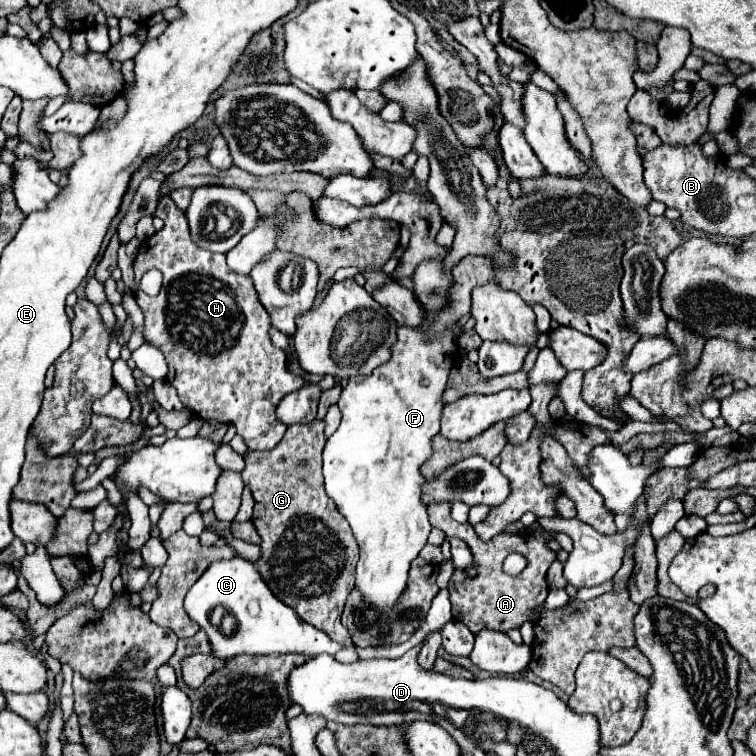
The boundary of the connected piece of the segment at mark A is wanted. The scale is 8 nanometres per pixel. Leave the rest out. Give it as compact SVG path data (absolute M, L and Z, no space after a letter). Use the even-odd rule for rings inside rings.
M431 504L429 508L429 520L431 526L443 530L447 537L457 537L467 542L467 546L473 552L477 574L473 578L465 576L461 570L455 570L451 582L449 582L449 594L453 604L453 618L463 622L473 634L491 628L499 632L507 632L511 628L519 628L523 622L529 620L529 614L533 608L541 606L547 598L547 570L556 560L556 554L547 546L547 542L553 539L552 532L539 532L536 534L525 533L520 536L505 536L497 534L489 542L481 542L479 536L475 536L473 526L469 523L460 524L449 516L451 504ZM513 552L522 553L527 559L527 568L519 576L503 576L501 564L507 554Z

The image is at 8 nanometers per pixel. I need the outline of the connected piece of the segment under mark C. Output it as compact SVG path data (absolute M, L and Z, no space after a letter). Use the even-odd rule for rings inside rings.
M235 556L233 560L219 560L213 562L209 570L189 588L185 596L185 612L193 622L199 624L201 630L207 632L211 652L215 658L235 658L241 654L305 654L315 656L321 652L335 654L341 646L333 642L325 632L317 630L311 624L305 624L305 620L299 618L299 614L281 602L263 582L259 570L255 564L243 560L241 556ZM215 606L223 606L229 610L237 620L237 630L231 636L225 636L221 630L209 630L213 628L209 624L209 614Z

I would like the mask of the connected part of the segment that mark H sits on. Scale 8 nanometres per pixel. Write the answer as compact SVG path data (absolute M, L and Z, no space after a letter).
M169 196L159 200L155 216L161 218L165 226L141 244L133 262L135 284L139 284L141 276L151 268L157 268L163 274L163 286L157 296L147 296L141 290L135 294L135 300L145 316L145 340L161 348L167 356L167 380L177 388L179 400L185 406L191 406L197 416L235 424L237 434L245 440L249 450L275 448L287 430L287 426L275 418L275 406L285 394L301 388L303 380L287 370L285 352L273 346L269 338L269 314L257 298L251 276L231 272L225 264L225 254L201 250L189 236L183 210L179 210Z

